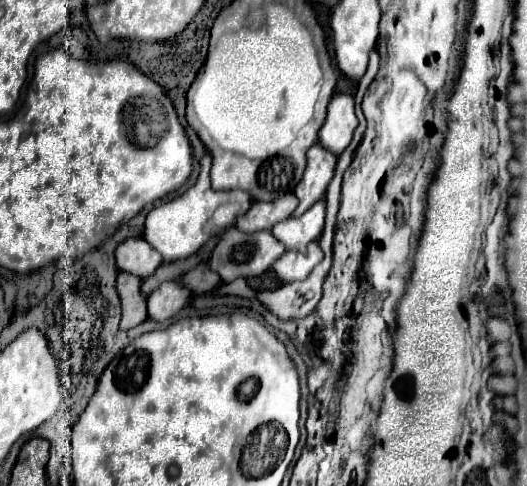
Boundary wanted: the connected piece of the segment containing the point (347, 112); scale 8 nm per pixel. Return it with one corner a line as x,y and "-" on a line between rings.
335,95
329,101
327,119
319,131
319,143
331,153
341,155
341,151
351,143
353,131
357,127
355,101
351,95

